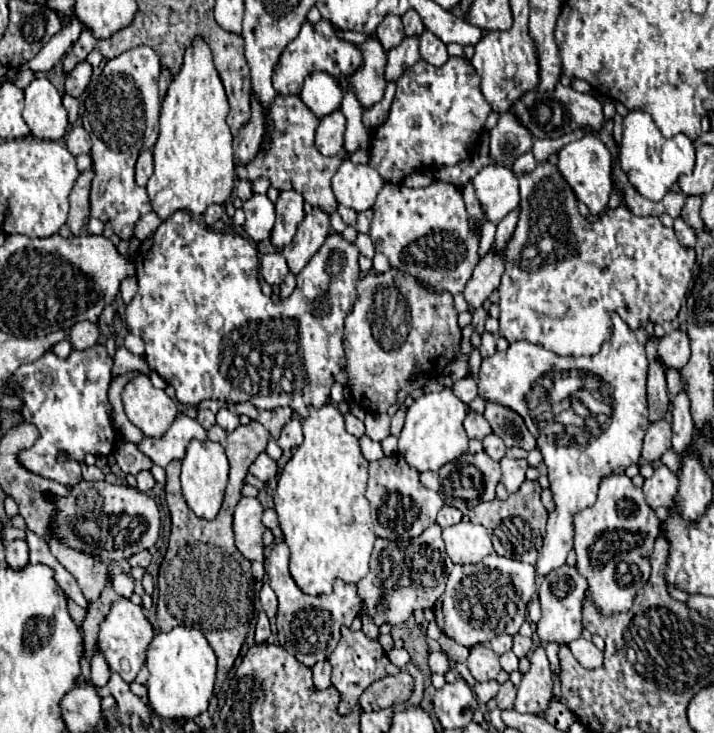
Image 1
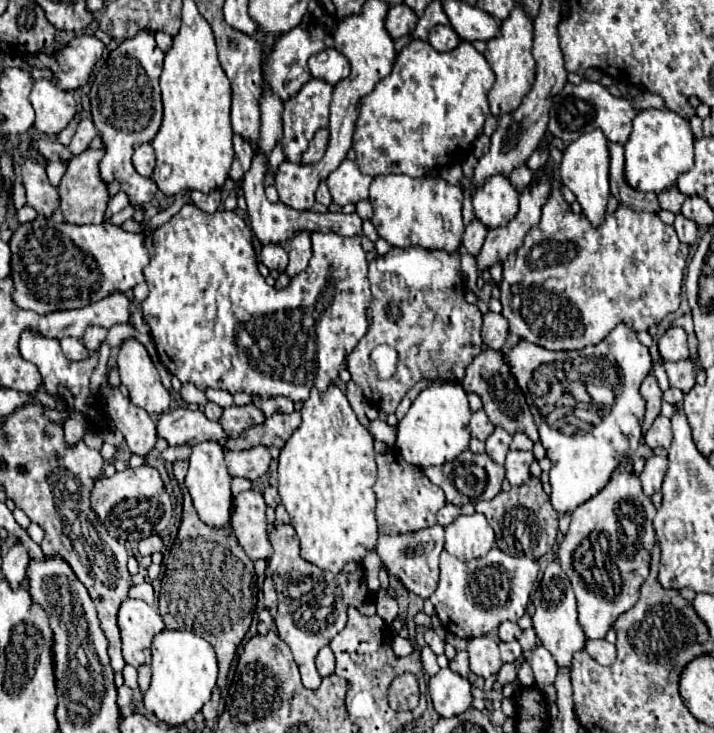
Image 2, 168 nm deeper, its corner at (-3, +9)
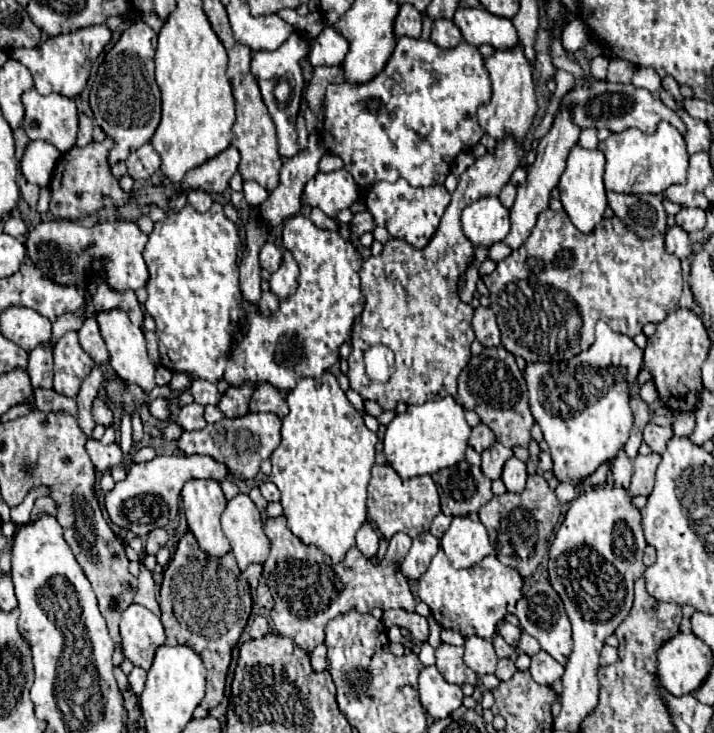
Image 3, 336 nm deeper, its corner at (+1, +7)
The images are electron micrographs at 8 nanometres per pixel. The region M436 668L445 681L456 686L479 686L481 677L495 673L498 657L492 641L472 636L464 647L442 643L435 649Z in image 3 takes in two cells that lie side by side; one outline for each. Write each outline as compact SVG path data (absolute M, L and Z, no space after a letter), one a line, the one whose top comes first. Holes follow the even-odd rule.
M478 636L465 638L464 661L477 674L479 680L483 676L495 673L498 657L492 641Z
M442 643L435 649L436 668L441 672L445 681L456 686L471 684L479 686L477 674L464 661L464 647Z

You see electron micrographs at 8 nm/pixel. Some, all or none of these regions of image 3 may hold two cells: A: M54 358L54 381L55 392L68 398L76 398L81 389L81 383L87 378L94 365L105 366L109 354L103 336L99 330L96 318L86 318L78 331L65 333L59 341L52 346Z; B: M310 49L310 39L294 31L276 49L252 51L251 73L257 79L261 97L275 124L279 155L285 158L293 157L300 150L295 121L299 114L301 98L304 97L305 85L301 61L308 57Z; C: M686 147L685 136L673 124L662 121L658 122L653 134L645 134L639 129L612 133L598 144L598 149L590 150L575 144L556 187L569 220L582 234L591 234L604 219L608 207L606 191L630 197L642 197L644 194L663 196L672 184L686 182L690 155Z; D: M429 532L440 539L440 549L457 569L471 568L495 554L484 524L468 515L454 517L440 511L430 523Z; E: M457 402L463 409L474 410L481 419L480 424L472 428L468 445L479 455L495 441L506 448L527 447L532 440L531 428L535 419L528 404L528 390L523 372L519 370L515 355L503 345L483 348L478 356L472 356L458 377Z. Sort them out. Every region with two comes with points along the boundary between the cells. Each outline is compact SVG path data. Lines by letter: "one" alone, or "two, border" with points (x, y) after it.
A: two, border (78, 331), (78, 344), (96, 364)
B: one
C: two, border (597, 149), (605, 158), (603, 184), (606, 190)
D: two, border (453, 516), (447, 528), (440, 539)
E: two, border (481, 422), (489, 428), (496, 440)

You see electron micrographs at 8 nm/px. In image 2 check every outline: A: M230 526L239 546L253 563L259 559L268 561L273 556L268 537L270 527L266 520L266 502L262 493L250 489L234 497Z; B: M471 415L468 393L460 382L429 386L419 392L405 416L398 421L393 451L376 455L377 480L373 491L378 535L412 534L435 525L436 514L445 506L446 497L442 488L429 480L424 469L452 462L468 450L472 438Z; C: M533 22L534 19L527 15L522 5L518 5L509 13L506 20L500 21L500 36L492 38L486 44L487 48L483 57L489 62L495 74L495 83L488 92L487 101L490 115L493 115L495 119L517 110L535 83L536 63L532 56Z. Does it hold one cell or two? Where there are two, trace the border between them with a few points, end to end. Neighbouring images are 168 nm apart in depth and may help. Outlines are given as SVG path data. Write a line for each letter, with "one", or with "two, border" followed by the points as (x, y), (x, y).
A: one
B: two, border (393, 450), (408, 463), (423, 469)
C: one

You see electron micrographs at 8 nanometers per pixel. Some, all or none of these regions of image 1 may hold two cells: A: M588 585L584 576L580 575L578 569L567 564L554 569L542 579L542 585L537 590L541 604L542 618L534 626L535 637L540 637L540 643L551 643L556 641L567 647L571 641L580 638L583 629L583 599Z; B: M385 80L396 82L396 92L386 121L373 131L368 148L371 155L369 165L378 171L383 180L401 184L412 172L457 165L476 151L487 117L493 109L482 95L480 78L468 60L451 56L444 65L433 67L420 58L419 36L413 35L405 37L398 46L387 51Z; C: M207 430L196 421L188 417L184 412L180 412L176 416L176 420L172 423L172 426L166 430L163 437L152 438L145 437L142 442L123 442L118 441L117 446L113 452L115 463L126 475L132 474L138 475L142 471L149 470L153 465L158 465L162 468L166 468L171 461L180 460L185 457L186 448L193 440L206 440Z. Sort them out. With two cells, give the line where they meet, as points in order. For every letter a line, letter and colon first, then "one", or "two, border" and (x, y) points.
A: one
B: two, border (420, 58), (407, 69), (395, 81)
C: two, border (137, 443), (136, 446), (153, 464)

